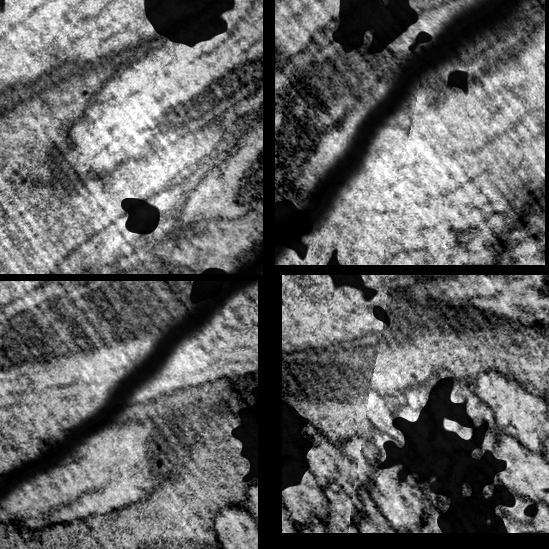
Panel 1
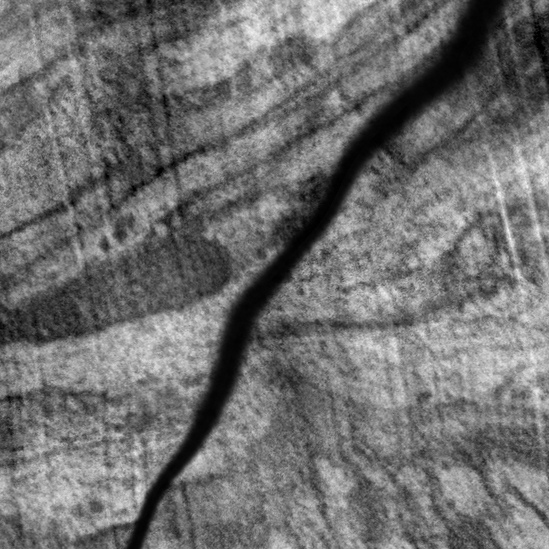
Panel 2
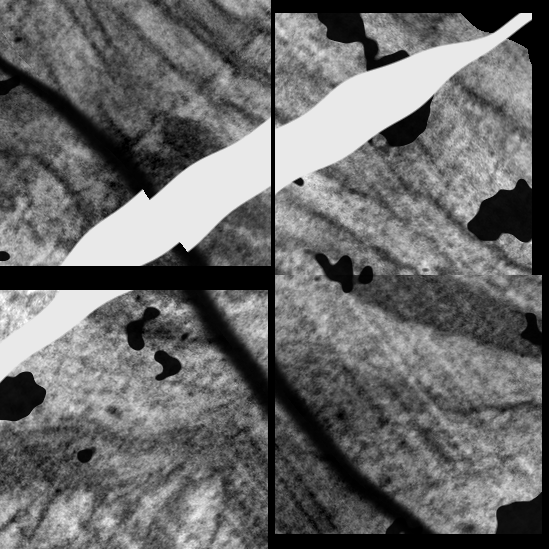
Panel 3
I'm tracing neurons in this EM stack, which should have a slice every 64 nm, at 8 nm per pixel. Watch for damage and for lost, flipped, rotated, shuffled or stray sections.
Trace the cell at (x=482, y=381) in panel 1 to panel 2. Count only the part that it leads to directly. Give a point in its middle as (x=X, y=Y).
(x=535, y=486)

